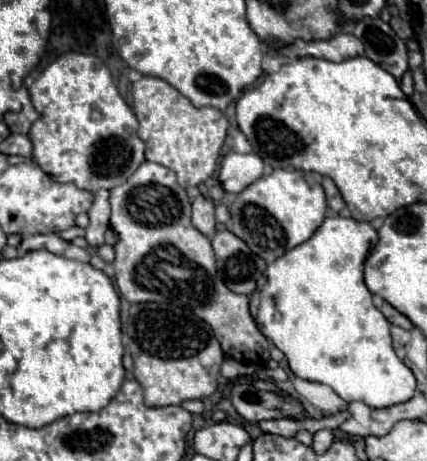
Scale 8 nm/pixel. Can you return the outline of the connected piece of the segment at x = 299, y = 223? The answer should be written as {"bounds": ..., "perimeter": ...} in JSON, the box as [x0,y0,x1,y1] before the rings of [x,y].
{"bounds":[230,167,326,263],"perimeter":[[[288,167],[288,170],[291,169],[299,171],[273,169],[270,175],[262,175],[258,181],[240,191],[230,205],[234,221],[232,233],[244,239],[244,243],[248,243],[248,247],[266,263],[276,261],[292,247],[308,241],[326,215],[326,195],[321,184],[326,175],[312,171],[304,173],[296,167]]]}

